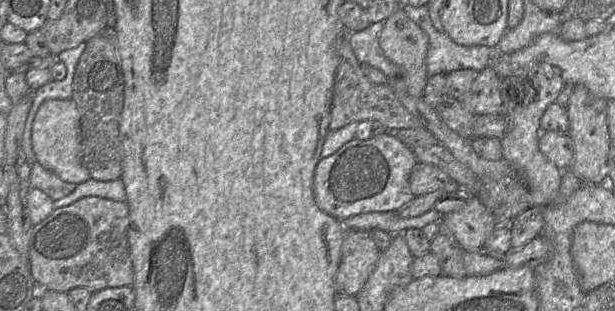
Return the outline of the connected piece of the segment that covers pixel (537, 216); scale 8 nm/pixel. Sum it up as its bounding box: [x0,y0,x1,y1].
[509,206,544,249]

